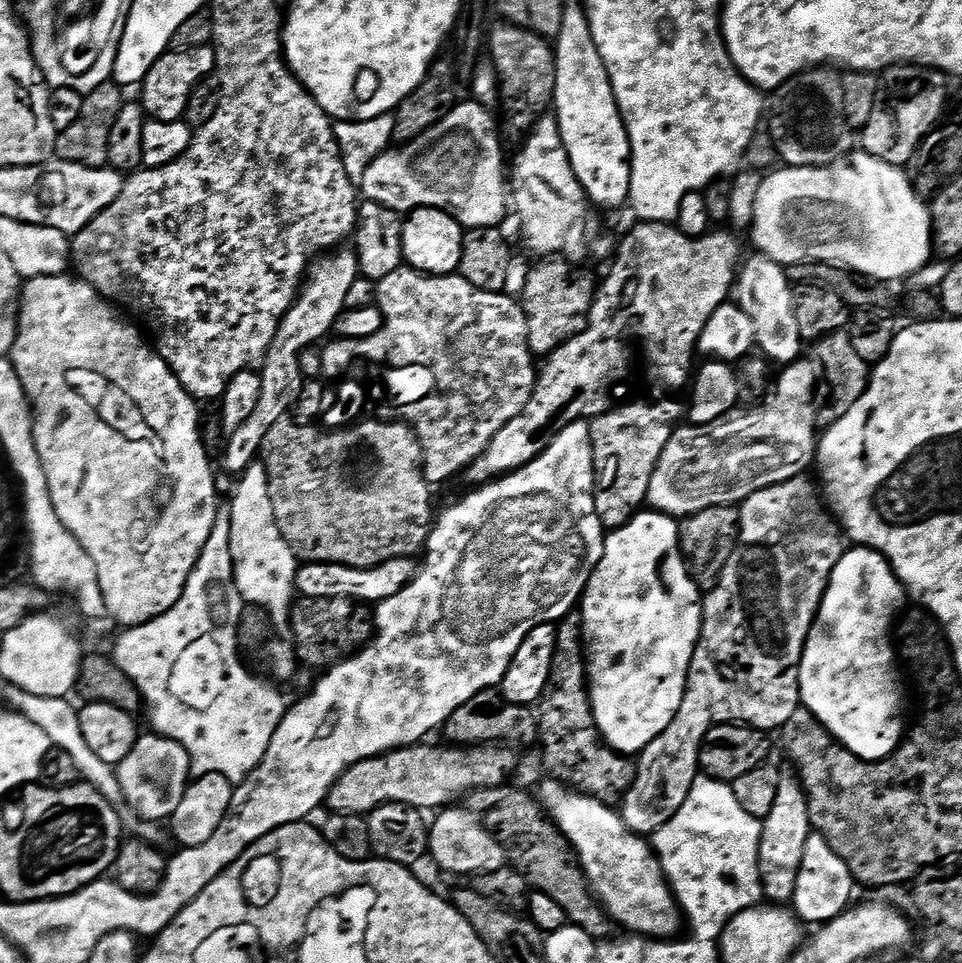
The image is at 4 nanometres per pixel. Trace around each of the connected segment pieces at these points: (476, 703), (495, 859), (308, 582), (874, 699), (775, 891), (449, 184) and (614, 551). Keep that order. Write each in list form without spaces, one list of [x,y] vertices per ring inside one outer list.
[[[489,690],[474,694],[470,702],[462,702],[462,706],[458,706],[458,710],[454,710],[450,718],[446,718],[442,735],[452,746],[496,746],[501,742],[512,746],[535,745],[538,740],[538,720],[531,707],[511,704],[503,692]]]
[[[449,806],[439,813],[436,821],[431,821],[428,834],[428,850],[433,860],[444,872],[453,872],[456,876],[475,878],[502,870],[508,864],[508,856],[500,841],[484,827],[481,817],[469,812],[464,806]]]
[[[411,556],[394,558],[373,568],[351,568],[341,564],[301,563],[296,570],[296,591],[305,600],[314,598],[346,598],[375,606],[386,598],[394,598],[415,578],[418,564]]]
[[[863,546],[849,547],[838,566],[834,566],[834,574],[830,574],[828,589],[820,603],[800,663],[801,705],[810,709],[820,725],[837,742],[846,746],[846,750],[869,762],[893,756],[906,735],[904,692],[892,665],[898,660],[894,625],[905,607],[904,600],[904,586],[881,552]]]
[[[781,775],[774,810],[770,810],[762,823],[764,829],[760,839],[760,881],[764,887],[763,899],[776,906],[784,906],[791,901],[796,889],[802,854],[806,850],[806,838],[814,835],[804,786],[795,775]]]
[[[468,98],[465,104],[464,101],[457,103],[455,108],[448,111],[446,118],[418,138],[407,141],[403,147],[389,147],[388,151],[370,162],[366,174],[358,181],[363,199],[373,200],[375,204],[392,208],[401,214],[413,212],[415,208],[441,208],[465,229],[503,225],[504,211],[510,208],[510,196],[506,191],[506,160],[504,164],[497,117],[492,117],[488,112],[491,111],[485,105]]]
[[[641,510],[621,528],[605,535],[602,558],[578,605],[584,618],[588,691],[597,730],[615,752],[632,758],[643,752],[682,706],[690,662],[700,640],[704,605],[702,593],[680,548],[680,524],[673,517]]]

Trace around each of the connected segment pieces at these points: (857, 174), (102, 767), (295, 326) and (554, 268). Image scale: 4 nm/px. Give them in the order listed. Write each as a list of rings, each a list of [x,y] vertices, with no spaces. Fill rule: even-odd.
[[[853,150],[826,166],[780,166],[761,180],[764,181],[752,204],[752,244],[759,255],[774,262],[785,266],[841,264],[841,269],[861,277],[895,282],[922,271],[928,259],[934,256],[932,213],[925,197],[916,191],[903,167],[882,162],[866,151]]]
[[[5,683],[3,687],[4,700],[12,707],[9,709],[15,715],[25,716],[30,722],[34,722],[34,726],[39,726],[45,732],[46,738],[50,738],[52,747],[66,750],[66,754],[70,754],[70,758],[74,758],[74,763],[78,765],[78,774],[83,783],[101,792],[111,804],[117,806],[124,804],[122,786],[116,777],[116,768],[111,764],[102,762],[102,758],[98,758],[98,754],[94,754],[94,750],[90,750],[90,745],[86,743],[86,737],[82,734],[82,722],[77,705],[72,705],[71,699],[42,698],[38,694],[26,694],[26,690],[10,683]]]
[[[332,250],[321,255],[307,269],[306,279],[297,298],[291,310],[281,320],[280,329],[276,331],[274,342],[268,348],[268,355],[264,357],[259,369],[262,394],[258,394],[258,406],[254,414],[250,414],[250,418],[246,418],[246,422],[242,422],[242,426],[238,426],[238,430],[227,437],[228,445],[224,448],[226,471],[242,474],[251,464],[257,463],[262,442],[266,434],[270,434],[270,426],[285,419],[295,409],[296,400],[306,380],[300,373],[300,356],[308,348],[319,345],[325,339],[323,336],[335,329],[336,319],[345,311],[346,294],[360,276],[360,265],[356,262],[355,251],[340,251],[344,250]]]
[[[544,258],[537,268],[528,272],[524,280],[522,303],[528,319],[528,348],[537,357],[547,357],[560,344],[573,340],[588,325],[588,312],[592,300],[596,297],[597,277],[583,272],[580,268],[571,268],[564,258]]]

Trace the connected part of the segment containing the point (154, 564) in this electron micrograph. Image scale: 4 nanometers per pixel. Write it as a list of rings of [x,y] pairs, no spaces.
[[[75,275],[39,276],[29,280],[23,285],[20,293],[20,325],[16,331],[16,341],[12,347],[10,359],[18,378],[22,382],[24,392],[28,395],[28,402],[32,409],[32,433],[38,450],[38,458],[42,458],[42,470],[46,470],[46,482],[50,486],[50,502],[54,502],[54,510],[58,510],[58,518],[62,518],[62,526],[66,526],[66,530],[70,530],[70,534],[74,534],[74,538],[82,546],[82,550],[86,550],[86,554],[90,554],[90,558],[94,558],[94,570],[98,570],[98,586],[102,590],[102,598],[104,599],[103,611],[107,615],[109,612],[125,629],[130,629],[166,614],[166,610],[170,610],[174,606],[174,602],[178,602],[178,598],[182,598],[182,594],[186,590],[186,582],[206,546],[206,538],[210,538],[210,530],[214,530],[218,505],[216,505],[216,480],[212,477],[212,464],[208,461],[208,452],[204,449],[203,438],[200,437],[200,412],[196,409],[198,407],[197,401],[181,386],[178,378],[172,373],[171,366],[160,357],[155,347],[147,339],[144,341],[140,337],[139,330],[141,331],[141,329],[139,327],[136,327],[137,329],[131,328],[126,321],[119,320],[115,311],[117,312],[117,309],[109,301],[98,295],[85,280],[81,280]]]

